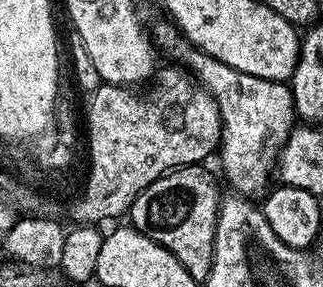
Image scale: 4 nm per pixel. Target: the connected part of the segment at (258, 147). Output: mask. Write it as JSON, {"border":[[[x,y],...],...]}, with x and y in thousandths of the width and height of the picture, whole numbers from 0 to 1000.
{"border":[[[502,70],[483,80],[477,125],[517,143],[529,167],[529,199],[542,209],[533,216],[588,247],[601,279],[678,359],[690,467],[678,488],[672,551],[690,571],[690,603],[703,613],[706,638],[728,655],[718,662],[740,679],[811,676],[830,655],[827,627],[854,599],[864,533],[879,498],[920,436],[898,293],[796,275],[796,261],[759,261],[598,167],[526,70]]]}

